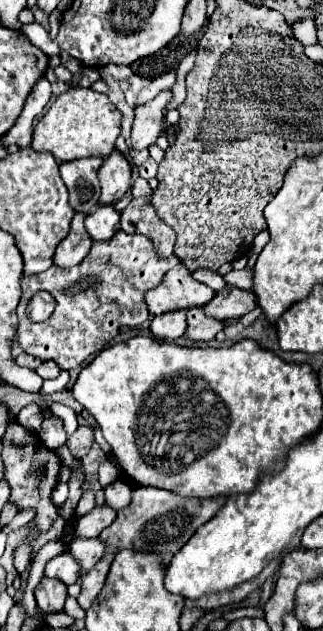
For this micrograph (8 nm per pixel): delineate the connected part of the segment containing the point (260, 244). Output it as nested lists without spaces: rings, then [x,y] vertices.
[[[266,229],[260,232],[253,240],[251,246],[251,253],[259,255],[262,249],[264,249],[264,247],[267,245],[269,241],[270,241],[269,231]]]

